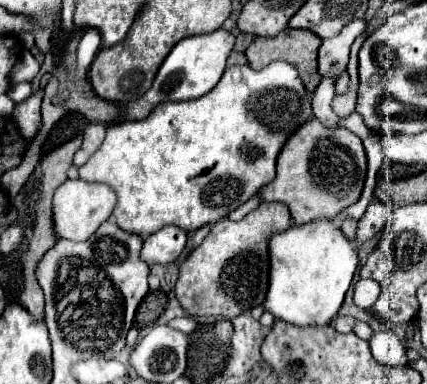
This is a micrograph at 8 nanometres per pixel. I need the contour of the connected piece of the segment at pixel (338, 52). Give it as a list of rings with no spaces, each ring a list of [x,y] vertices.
[[[351,20],[337,36],[323,40],[319,48],[319,72],[321,76],[333,76],[337,78],[345,68],[349,60],[349,48],[353,40],[365,30],[365,20]]]

